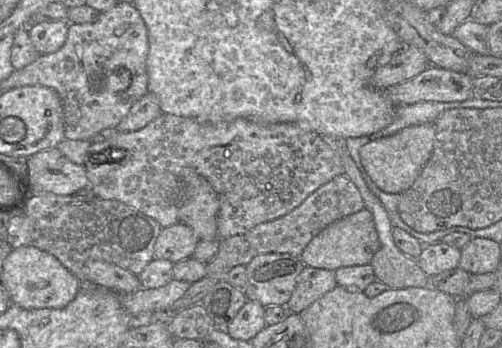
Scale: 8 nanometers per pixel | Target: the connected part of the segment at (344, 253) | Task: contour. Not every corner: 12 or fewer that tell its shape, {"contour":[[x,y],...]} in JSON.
{"contour":[[363,208],[323,229],[300,258],[335,271],[369,264],[379,247]]}

